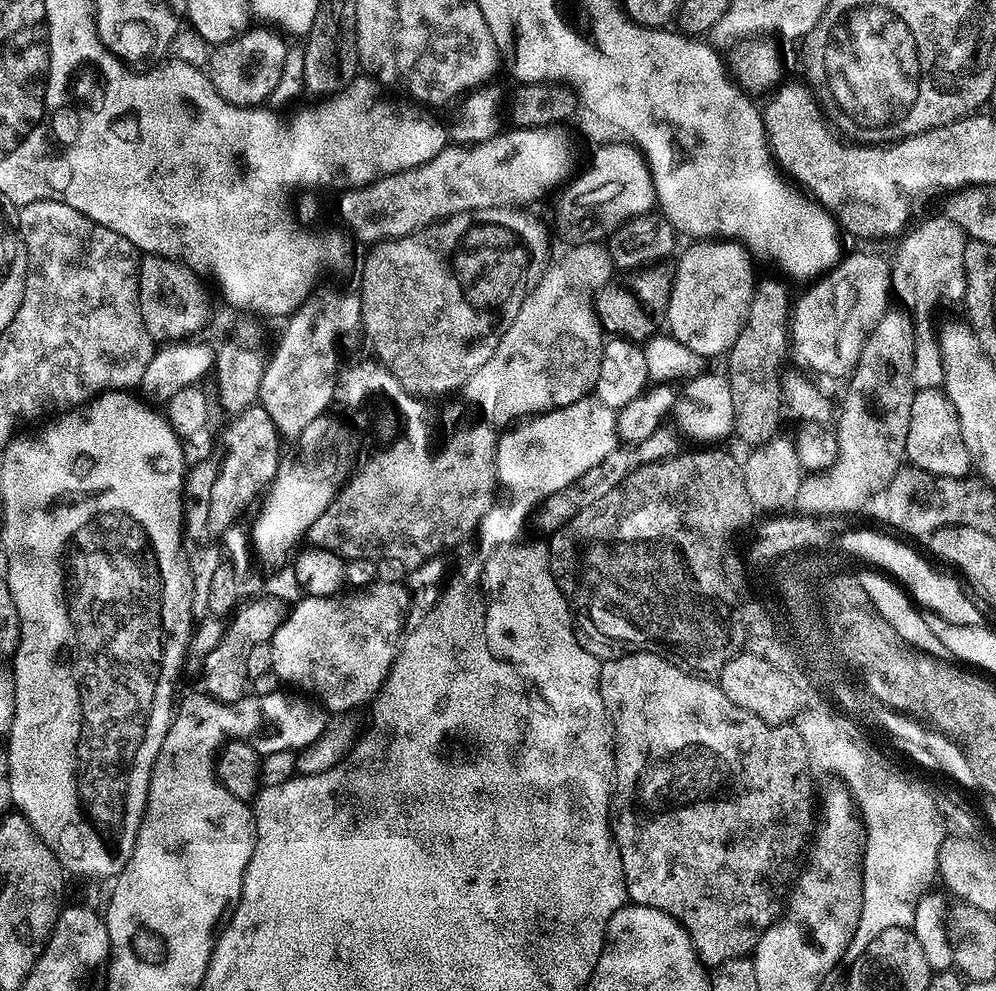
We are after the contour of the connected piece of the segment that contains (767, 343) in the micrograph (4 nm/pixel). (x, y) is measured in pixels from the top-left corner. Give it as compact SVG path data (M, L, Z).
M772 276L765 280L757 279L742 334L738 334L734 346L726 354L726 375L730 382L730 394L734 394L734 428L750 446L765 444L778 430L784 359L790 356L790 313L793 303L793 293L788 293L782 281Z

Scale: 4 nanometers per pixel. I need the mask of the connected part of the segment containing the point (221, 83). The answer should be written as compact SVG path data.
M249 26L241 36L211 49L206 71L214 90L222 94L227 104L239 108L255 108L263 105L278 86L290 44L283 40L285 37L275 27L260 27L264 28Z

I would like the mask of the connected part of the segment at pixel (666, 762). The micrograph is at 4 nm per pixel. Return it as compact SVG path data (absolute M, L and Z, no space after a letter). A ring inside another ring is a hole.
M630 653L603 661L600 665L602 702L608 717L612 719L612 731L616 733L616 778L612 789L610 823L612 838L622 858L629 901L662 910L662 914L670 914L670 918L678 921L686 934L690 934L690 942L701 962L709 969L716 970L731 960L751 957L765 930L785 915L786 901L798 876L796 859L799 858L800 851L802 856L809 847L818 824L817 813L816 816L812 813L818 808L818 792L816 796L816 788L812 785L813 762L808 756L806 742L802 742L800 731L791 723L762 722L758 714L750 714L750 710L730 702L719 683L712 681L711 684L708 680L711 679L674 666L667 655L661 653Z

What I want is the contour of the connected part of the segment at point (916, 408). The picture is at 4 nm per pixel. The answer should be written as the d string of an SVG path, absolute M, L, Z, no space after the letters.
M922 388L917 391L914 406L910 406L910 430L906 433L906 460L913 468L921 468L935 476L967 477L973 471L972 459L962 442L958 426L958 410L940 388Z

